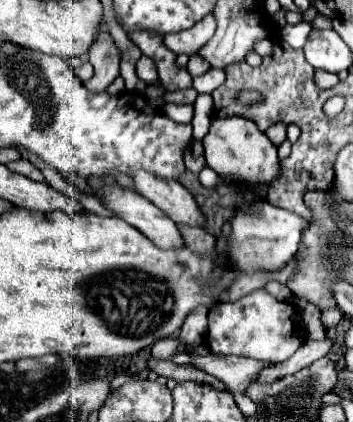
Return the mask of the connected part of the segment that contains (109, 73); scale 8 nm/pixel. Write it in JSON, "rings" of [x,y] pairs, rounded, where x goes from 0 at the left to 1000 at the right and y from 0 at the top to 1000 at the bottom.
{"rings":[[[283,78],[278,102],[266,102],[249,121],[255,149],[266,159],[266,182],[238,192],[238,206],[255,220],[295,220],[300,206],[334,182],[340,121],[329,116],[317,88],[306,78]]]}

